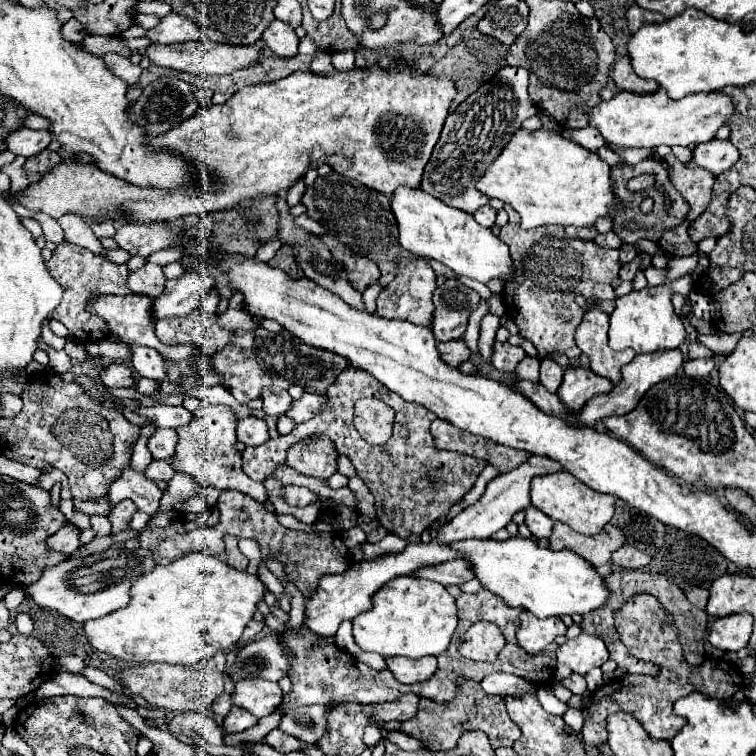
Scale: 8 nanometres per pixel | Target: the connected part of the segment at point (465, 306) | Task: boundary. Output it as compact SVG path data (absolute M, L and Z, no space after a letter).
M447 280L433 294L433 334L437 342L457 340L465 334L471 312L477 310L481 296L459 280Z

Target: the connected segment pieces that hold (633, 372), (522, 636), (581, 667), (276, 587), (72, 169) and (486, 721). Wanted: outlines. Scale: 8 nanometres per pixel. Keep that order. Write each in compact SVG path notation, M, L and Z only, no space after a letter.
M679 348L675 350L657 350L657 352L651 352L651 354L639 354L633 358L633 362L629 362L627 366L623 366L621 374L623 374L623 380L609 392L609 394L603 394L599 398L593 398L581 412L577 412L577 420L591 426L595 424L597 420L605 418L605 416L613 416L613 414L625 414L625 412L631 412L637 402L641 400L641 396L657 382L665 380L665 378L671 378L683 364L683 354Z
M523 610L521 628L517 630L517 642L525 652L537 654L537 652L543 652L557 636L565 632L567 632L567 626L559 616L539 620L529 610Z
M579 634L573 640L561 644L555 652L557 662L567 664L577 674L587 674L591 668L607 662L609 652L601 638L591 634Z
M261 562L261 564L259 564L259 578L265 582L267 590L275 594L277 604L279 604L279 602L281 602L281 598L283 598L283 586L281 586L281 582L279 582L271 572L269 572L269 568L265 566L265 562Z
M395 66L395 68L365 68L365 70L353 70L353 72L335 72L333 76L319 76L319 74L313 74L313 72L295 72L287 78L281 78L281 80L275 80L275 82L267 82L267 84L253 84L253 86L245 86L241 88L239 92L235 92L225 104L221 106L207 106L207 108L199 108L191 118L183 120L181 124L177 124L175 128L171 128L169 132L165 134L159 134L155 136L147 146L151 150L169 150L171 154L175 156L181 156L183 160L187 160L189 164L195 164L193 166L193 178L197 180L197 188L153 188L153 186L135 186L127 180L121 180L117 176L111 176L103 170L99 170L99 166L95 162L79 162L79 160L63 160L61 164L57 164L55 168L51 168L49 172L45 172L41 176L39 182L35 184L29 184L25 190L17 192L17 194L11 194L15 198L15 202L19 202L21 206L25 206L27 210L31 212L45 212L49 214L51 218L59 220L61 216L65 214L77 214L85 220L119 220L119 222L137 222L137 224L151 224L151 222L165 222L165 220L173 220L173 218L183 218L183 216L203 216L203 214L209 214L209 212L219 212L219 210L229 210L229 208L235 208L239 206L243 200L247 198L255 198L257 194L281 194L281 192L287 192L297 180L301 180L305 176L305 172L309 168L317 168L321 164L331 164L335 172L343 174L345 178L355 178L359 180L361 184L365 184L367 188L373 188L381 194L385 194L387 198L393 196L393 192L399 188L399 186L409 186L409 188L419 188L421 184L421 176L423 176L423 168L425 164L429 162L431 158L431 152L433 152L433 146L437 144L439 140L439 134L441 134L441 128L443 128L443 122L449 114L449 106L455 98L457 90L455 90L455 84L449 80L449 78L435 78L435 76L429 76L429 74L411 74L409 68L405 66Z
M459 682L459 688L461 688L459 698L455 698L455 702L449 702L449 704L437 704L437 702L431 702L429 698L421 698L417 716L403 722L401 732L421 740L423 744L427 744L429 750L451 750L457 746L457 740L465 730L475 730L475 728L483 730L489 736L493 748L513 746L513 742L521 736L521 730L509 718L503 698L485 694L477 682Z

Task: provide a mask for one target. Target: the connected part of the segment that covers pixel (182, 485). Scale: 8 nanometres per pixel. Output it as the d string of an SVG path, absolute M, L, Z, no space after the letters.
M175 472L175 476L169 480L169 488L163 496L163 506L159 510L171 510L177 500L187 500L191 496L197 496L195 480L183 472Z

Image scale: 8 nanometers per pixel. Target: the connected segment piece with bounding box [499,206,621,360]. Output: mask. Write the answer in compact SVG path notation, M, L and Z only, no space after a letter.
M505 206L505 210L509 222L501 228L499 238L509 244L517 268L517 282L503 292L507 316L517 324L519 334L533 342L543 358L555 354L565 354L571 360L579 358L581 350L575 344L575 330L587 310L581 308L575 298L583 296L589 300L595 296L599 298L599 310L605 310L607 314L613 312L617 296L611 288L611 280L621 268L619 250L607 250L595 242L567 238L563 226L543 226L527 232L519 226L519 214L515 214L511 206Z

